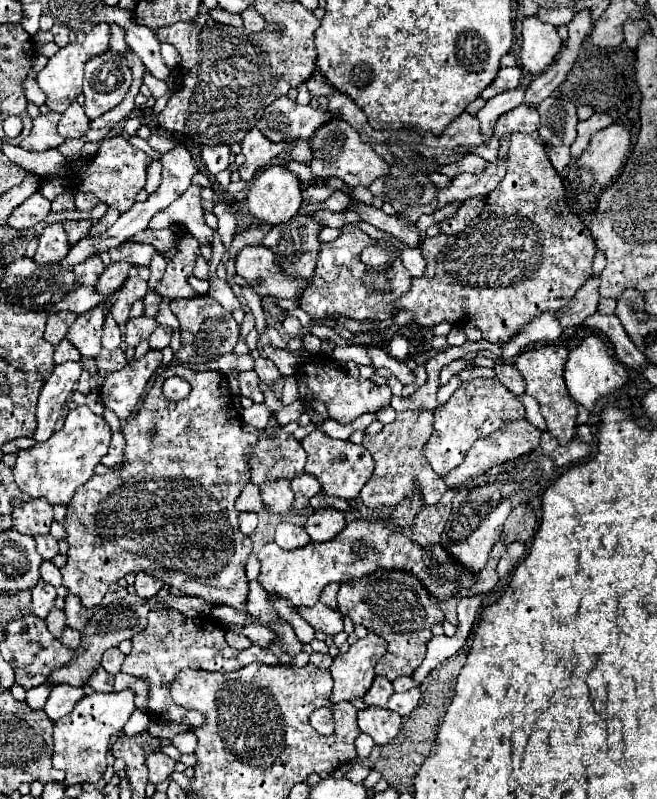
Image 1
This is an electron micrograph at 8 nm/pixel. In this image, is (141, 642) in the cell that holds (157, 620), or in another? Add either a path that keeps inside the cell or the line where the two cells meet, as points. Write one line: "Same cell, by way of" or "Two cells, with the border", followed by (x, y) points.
Same cell, by way of (156, 639)

